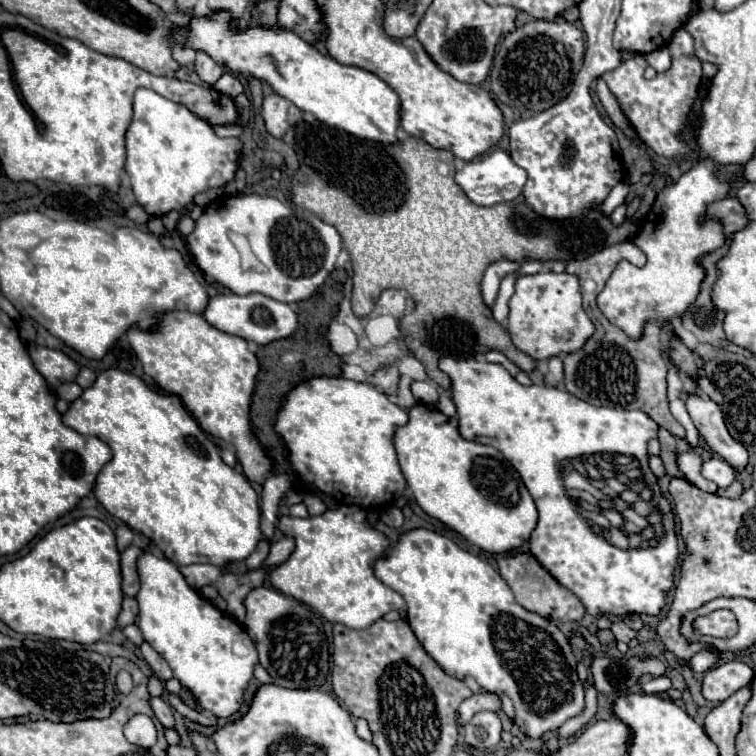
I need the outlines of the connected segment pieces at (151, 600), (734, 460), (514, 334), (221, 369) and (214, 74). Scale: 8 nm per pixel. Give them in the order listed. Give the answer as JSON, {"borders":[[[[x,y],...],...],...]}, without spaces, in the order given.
{"borders":[[[[145,551],[137,567],[141,577],[137,627],[143,639],[169,663],[173,677],[197,697],[203,709],[215,717],[231,717],[239,711],[253,669],[259,663],[253,639],[237,621],[193,591],[171,561]]],[[[689,395],[685,399],[685,405],[699,435],[705,439],[707,447],[719,453],[735,471],[741,473],[747,467],[749,453],[741,443],[737,443],[729,435],[723,421],[721,407],[709,397],[701,397],[701,395]]],[[[549,271],[517,279],[515,293],[509,299],[509,335],[517,349],[537,361],[545,361],[581,349],[593,331],[595,327],[583,311],[579,279],[575,275]]],[[[171,311],[163,315],[155,331],[129,329],[127,339],[143,371],[153,377],[163,391],[177,395],[205,433],[229,441],[237,451],[237,461],[245,477],[251,483],[263,485],[273,473],[273,459],[265,453],[265,447],[253,439],[249,427],[251,397],[259,373],[259,361],[249,349],[249,343],[241,337],[217,331],[201,315],[189,311]]],[[[197,51],[195,69],[197,69],[197,75],[199,75],[205,83],[209,83],[209,85],[213,85],[213,83],[221,77],[221,73],[223,73],[223,67],[221,67],[217,61],[213,61],[213,59],[211,59],[207,53],[203,53],[203,51]]]]}

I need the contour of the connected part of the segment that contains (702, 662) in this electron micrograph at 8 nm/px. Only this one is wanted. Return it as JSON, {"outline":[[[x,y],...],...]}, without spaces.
{"outline":[[[701,651],[701,653],[697,653],[697,655],[689,661],[689,665],[691,665],[691,669],[697,671],[697,673],[707,671],[707,669],[719,659],[717,655],[719,655],[719,653],[713,653],[713,651]]]}

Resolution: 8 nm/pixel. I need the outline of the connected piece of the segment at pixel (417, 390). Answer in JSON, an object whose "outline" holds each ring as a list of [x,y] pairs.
{"outline":[[[415,381],[411,385],[411,391],[413,391],[415,399],[423,405],[435,405],[439,401],[439,391],[433,381]]]}

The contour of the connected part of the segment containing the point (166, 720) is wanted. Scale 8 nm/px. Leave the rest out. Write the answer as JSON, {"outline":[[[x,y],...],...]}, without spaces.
{"outline":[[[151,697],[151,707],[153,707],[157,719],[163,723],[165,729],[171,729],[175,725],[175,719],[173,719],[169,703],[165,703],[161,697]]]}

